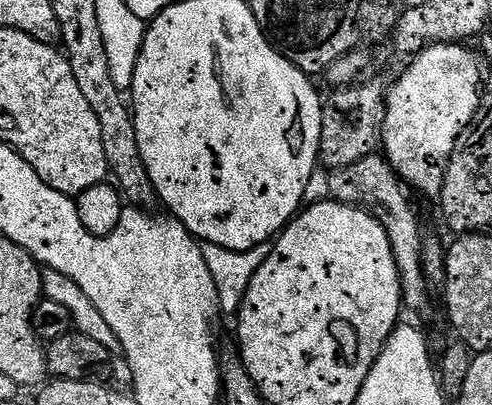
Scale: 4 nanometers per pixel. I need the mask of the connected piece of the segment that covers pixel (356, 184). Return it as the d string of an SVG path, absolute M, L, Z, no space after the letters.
M372 153L353 165L345 165L329 174L329 193L337 203L349 203L371 212L373 218L383 226L391 242L397 273L403 290L403 307L411 311L423 311L431 303L431 291L423 272L424 232L419 232L419 219L415 216L412 196L398 173L382 154Z

